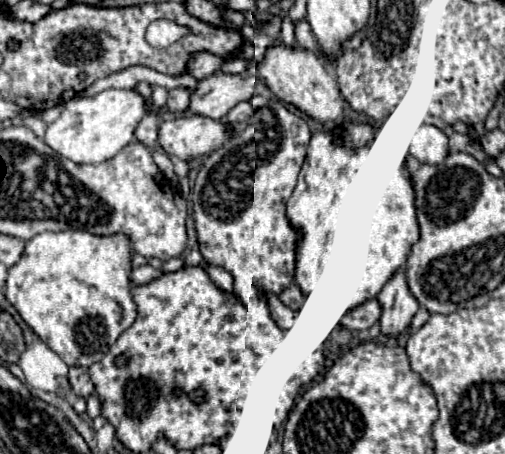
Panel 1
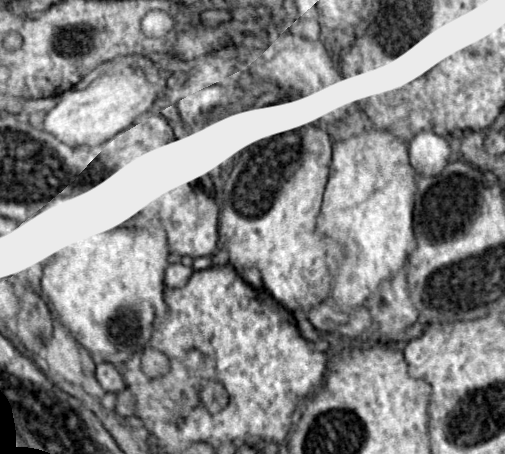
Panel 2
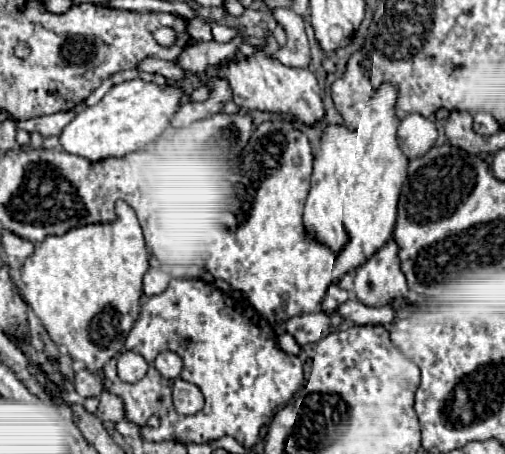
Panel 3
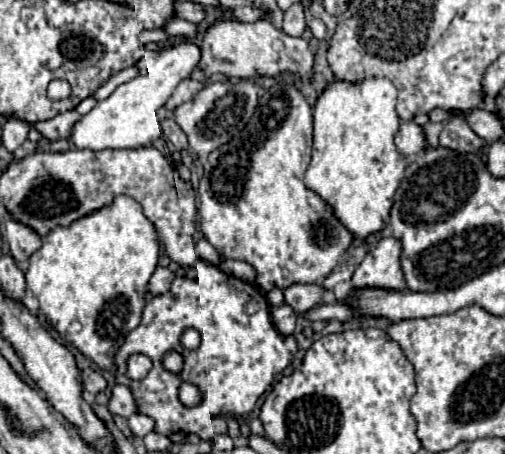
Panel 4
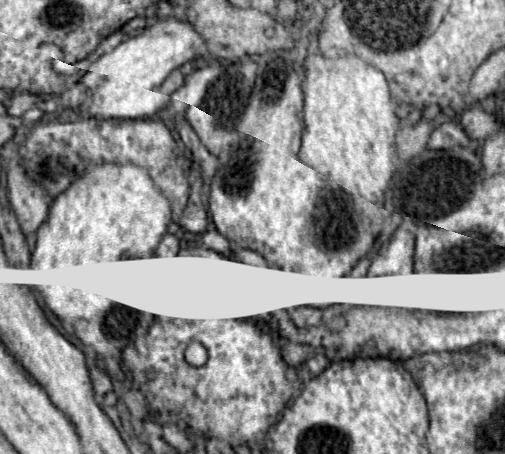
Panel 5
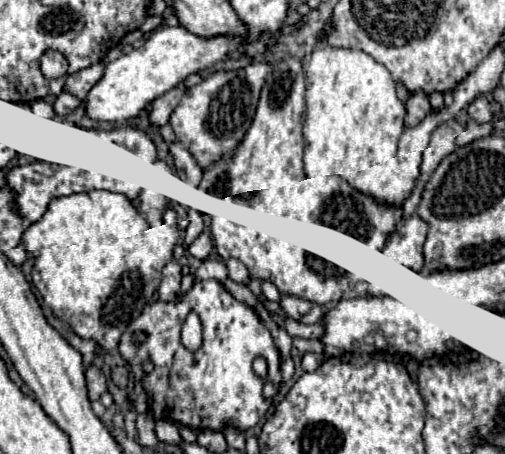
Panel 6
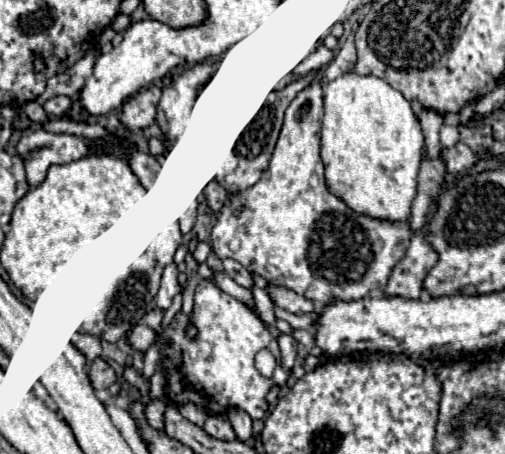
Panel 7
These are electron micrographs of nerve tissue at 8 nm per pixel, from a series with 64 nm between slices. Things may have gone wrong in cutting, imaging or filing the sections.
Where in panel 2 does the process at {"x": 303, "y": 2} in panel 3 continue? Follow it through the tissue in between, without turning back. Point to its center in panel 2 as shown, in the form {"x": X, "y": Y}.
{"x": 290, "y": 1}

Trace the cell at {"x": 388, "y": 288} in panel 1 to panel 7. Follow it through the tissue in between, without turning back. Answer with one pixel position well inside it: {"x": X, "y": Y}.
{"x": 406, "y": 280}

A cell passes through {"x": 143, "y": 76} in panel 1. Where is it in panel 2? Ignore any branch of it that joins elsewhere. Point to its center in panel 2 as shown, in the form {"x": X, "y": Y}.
{"x": 114, "y": 67}

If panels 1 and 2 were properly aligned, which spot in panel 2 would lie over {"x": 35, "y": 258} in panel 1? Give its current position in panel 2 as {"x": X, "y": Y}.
{"x": 71, "y": 258}

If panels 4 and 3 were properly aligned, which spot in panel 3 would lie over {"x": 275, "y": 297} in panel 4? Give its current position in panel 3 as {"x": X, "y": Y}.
{"x": 274, "y": 324}

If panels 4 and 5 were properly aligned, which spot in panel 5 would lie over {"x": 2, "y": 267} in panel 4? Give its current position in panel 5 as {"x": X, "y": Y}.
{"x": 9, "y": 246}

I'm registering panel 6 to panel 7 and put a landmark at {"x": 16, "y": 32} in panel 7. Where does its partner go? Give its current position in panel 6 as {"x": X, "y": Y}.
{"x": 32, "y": 35}

